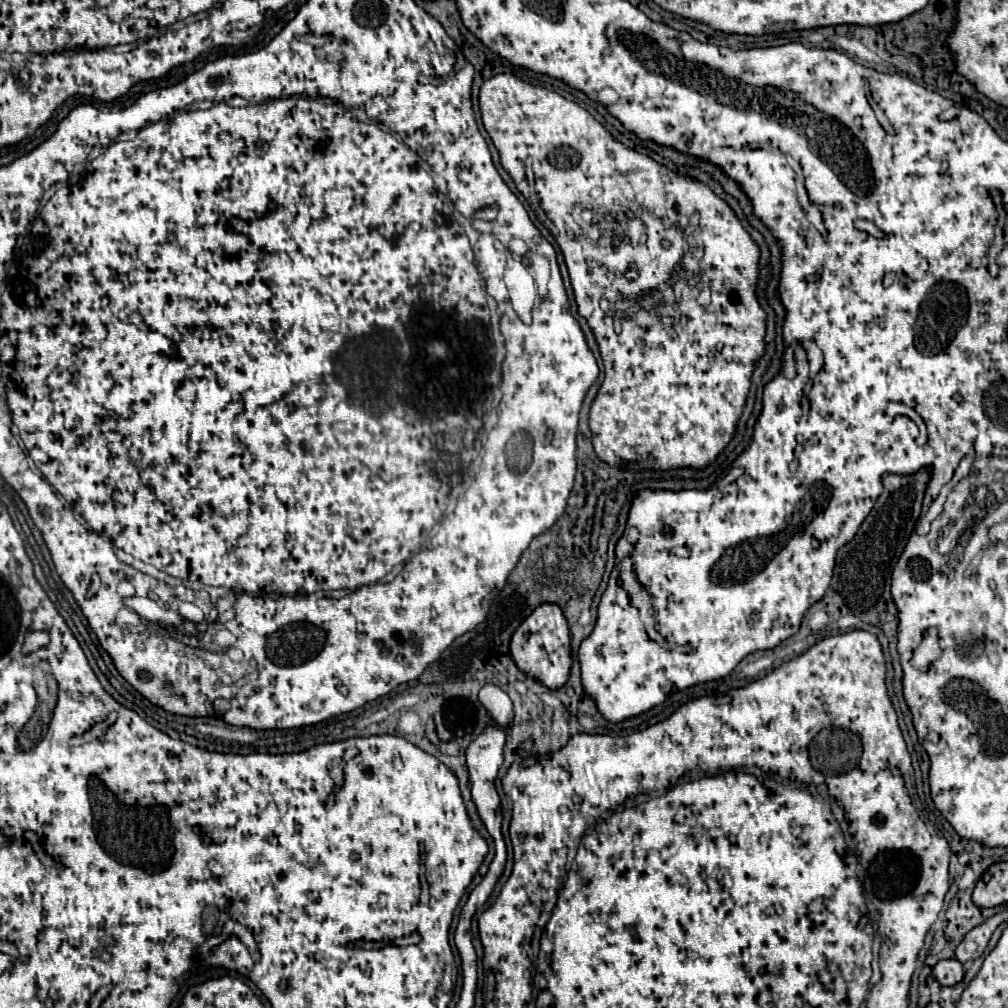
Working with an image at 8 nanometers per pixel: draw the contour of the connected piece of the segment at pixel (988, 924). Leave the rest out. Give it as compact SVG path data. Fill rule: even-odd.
M997 914L997 916L991 916L989 920L985 920L983 924L979 924L977 928L973 928L965 938L963 942L959 944L959 948L955 950L955 956L959 962L969 962L969 960L975 960L983 954L983 950L987 948L989 944L989 938L991 934L995 932L995 928L1005 920L1005 914Z

